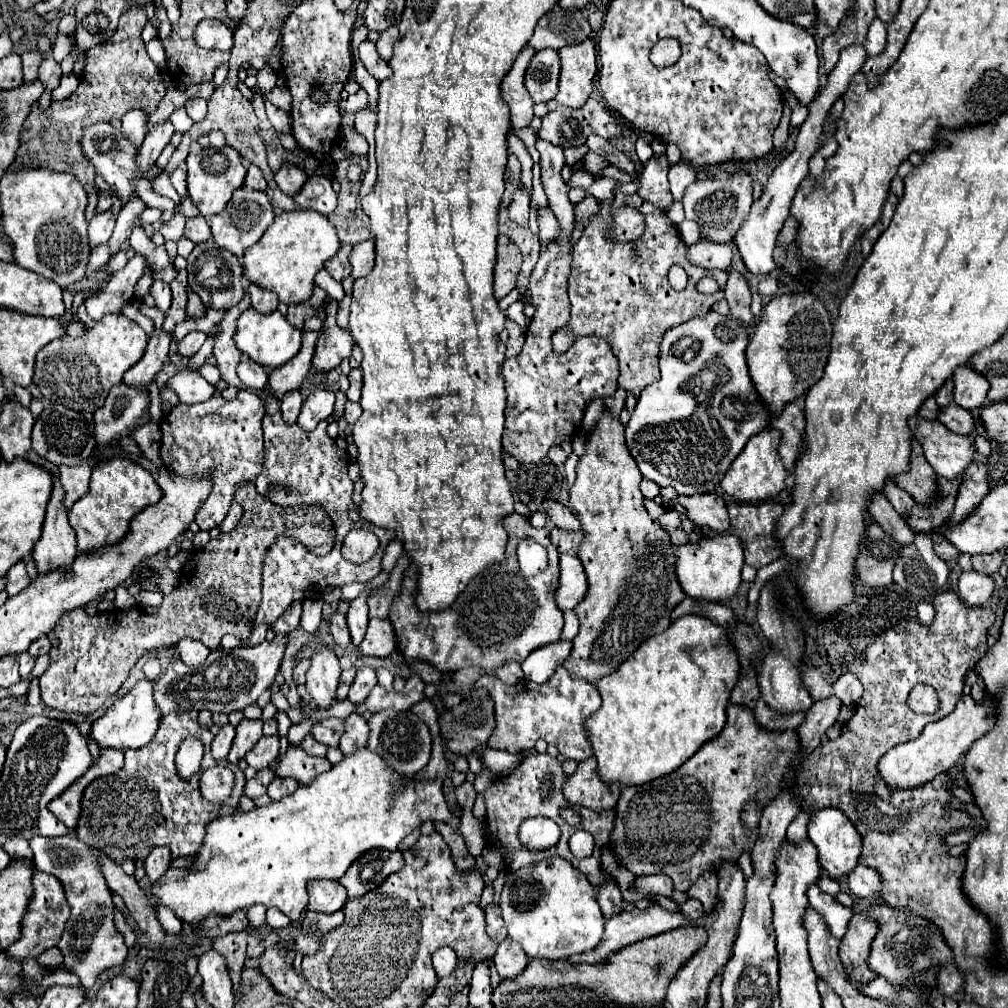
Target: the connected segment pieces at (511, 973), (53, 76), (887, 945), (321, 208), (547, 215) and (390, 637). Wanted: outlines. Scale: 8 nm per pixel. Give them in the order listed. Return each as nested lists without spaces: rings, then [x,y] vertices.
[[[510,938],[504,940],[498,946],[496,954],[494,954],[494,966],[496,966],[496,970],[498,970],[498,974],[500,974],[502,980],[516,978],[520,974],[520,970],[524,970],[526,964],[528,964],[528,956]]]
[[[46,56],[38,70],[38,80],[44,84],[46,92],[52,92],[60,84],[60,76],[62,76],[60,64],[52,56]]]
[[[886,904],[870,906],[868,914],[880,922],[878,934],[872,942],[868,966],[882,978],[890,980],[898,986],[916,986],[914,978],[920,972],[926,972],[930,968],[936,968],[936,990],[942,996],[952,996],[958,990],[964,988],[964,974],[954,964],[952,948],[944,942],[942,930],[934,926],[934,922],[928,922],[928,918],[920,918],[908,910],[896,910]]]
[[[312,176],[304,188],[294,196],[300,208],[310,208],[320,214],[330,214],[336,208],[336,192],[332,190],[332,180],[328,176]]]
[[[540,208],[538,214],[540,214],[540,218],[538,218],[538,224],[540,224],[540,242],[542,242],[542,246],[548,246],[550,242],[554,242],[560,236],[562,228],[560,228],[558,218],[548,208]]]
[[[370,620],[366,636],[358,646],[364,656],[386,658],[396,648],[396,634],[392,630],[390,620]]]

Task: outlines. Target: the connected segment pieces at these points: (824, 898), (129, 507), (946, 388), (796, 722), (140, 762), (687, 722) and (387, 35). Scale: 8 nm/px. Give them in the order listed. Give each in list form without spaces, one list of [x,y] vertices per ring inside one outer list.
[[[816,884],[808,890],[808,900],[810,900],[810,906],[816,912],[822,914],[822,918],[824,918],[830,934],[840,940],[846,934],[848,920],[852,918],[852,908],[842,906],[834,896],[824,894]]]
[[[112,458],[92,470],[90,492],[82,496],[68,512],[70,526],[78,536],[78,554],[96,552],[104,546],[114,546],[128,534],[130,520],[150,504],[156,504],[162,496],[160,486],[148,470],[126,458]]]
[[[946,380],[944,386],[936,392],[936,402],[938,402],[940,408],[948,406],[950,402],[954,402],[954,398],[952,398],[952,390],[954,390],[954,382],[952,382],[952,380]]]
[[[762,698],[758,700],[756,708],[756,720],[762,728],[768,728],[768,730],[790,730],[790,728],[798,728],[804,718],[806,718],[806,712],[796,712],[796,714],[776,714]]]
[[[176,712],[162,718],[156,738],[142,748],[124,750],[126,764],[112,776],[102,776],[90,784],[90,792],[82,798],[82,818],[88,826],[80,826],[84,832],[78,834],[88,846],[96,846],[108,854],[114,862],[144,860],[146,854],[156,846],[168,846],[174,858],[184,858],[200,848],[204,838],[204,824],[218,816],[220,806],[210,804],[202,798],[198,782],[200,774],[192,780],[182,780],[176,774],[174,756],[182,740],[190,734],[204,744],[205,767],[216,766],[218,762],[210,754],[214,734],[198,724],[198,712]]]
[[[682,616],[662,634],[648,638],[632,658],[596,682],[602,706],[584,720],[584,728],[598,760],[596,770],[600,780],[606,784],[640,786],[680,768],[706,740],[718,736],[724,728],[726,704],[739,672],[738,656],[726,640],[724,630],[704,616]]]
[[[392,26],[392,28],[388,28],[386,32],[380,34],[380,38],[376,42],[376,48],[380,52],[380,58],[384,58],[384,60],[390,60],[392,58],[392,44],[396,42],[396,38],[400,38],[400,32],[398,32],[396,26]]]

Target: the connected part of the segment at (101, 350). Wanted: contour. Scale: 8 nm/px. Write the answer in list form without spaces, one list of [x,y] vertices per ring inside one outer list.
[[[108,314],[106,318],[102,318],[100,322],[96,322],[90,330],[86,330],[82,336],[72,338],[72,336],[62,336],[60,340],[52,340],[50,344],[46,344],[38,354],[36,354],[36,372],[34,372],[34,384],[38,386],[40,394],[50,400],[50,402],[58,402],[64,404],[68,408],[80,410],[80,412],[90,412],[94,414],[106,400],[108,392],[112,386],[122,382],[124,372],[136,364],[144,350],[146,350],[146,342],[148,336],[146,332],[132,322],[130,318],[126,318],[124,314]]]

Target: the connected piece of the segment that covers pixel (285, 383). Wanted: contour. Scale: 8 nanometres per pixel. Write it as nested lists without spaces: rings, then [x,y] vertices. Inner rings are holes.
[[[304,332],[300,354],[296,354],[296,358],[292,358],[292,362],[286,362],[284,366],[280,366],[268,374],[270,394],[276,396],[278,402],[282,402],[284,394],[288,394],[290,390],[298,390],[302,386],[304,378],[308,376],[308,372],[312,368],[312,354],[314,354],[318,336],[320,336],[318,332]]]

